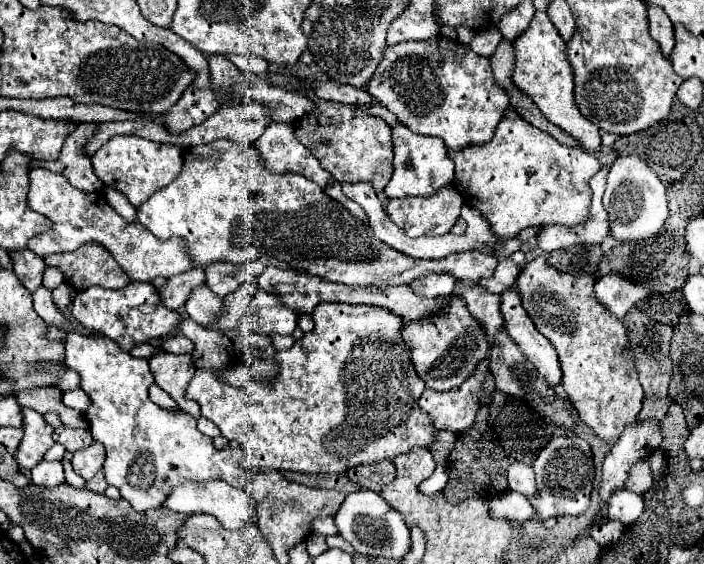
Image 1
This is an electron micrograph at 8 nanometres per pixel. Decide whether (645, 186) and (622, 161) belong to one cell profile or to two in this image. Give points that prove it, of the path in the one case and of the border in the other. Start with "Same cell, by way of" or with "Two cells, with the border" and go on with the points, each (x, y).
Same cell, by way of (635, 171)

